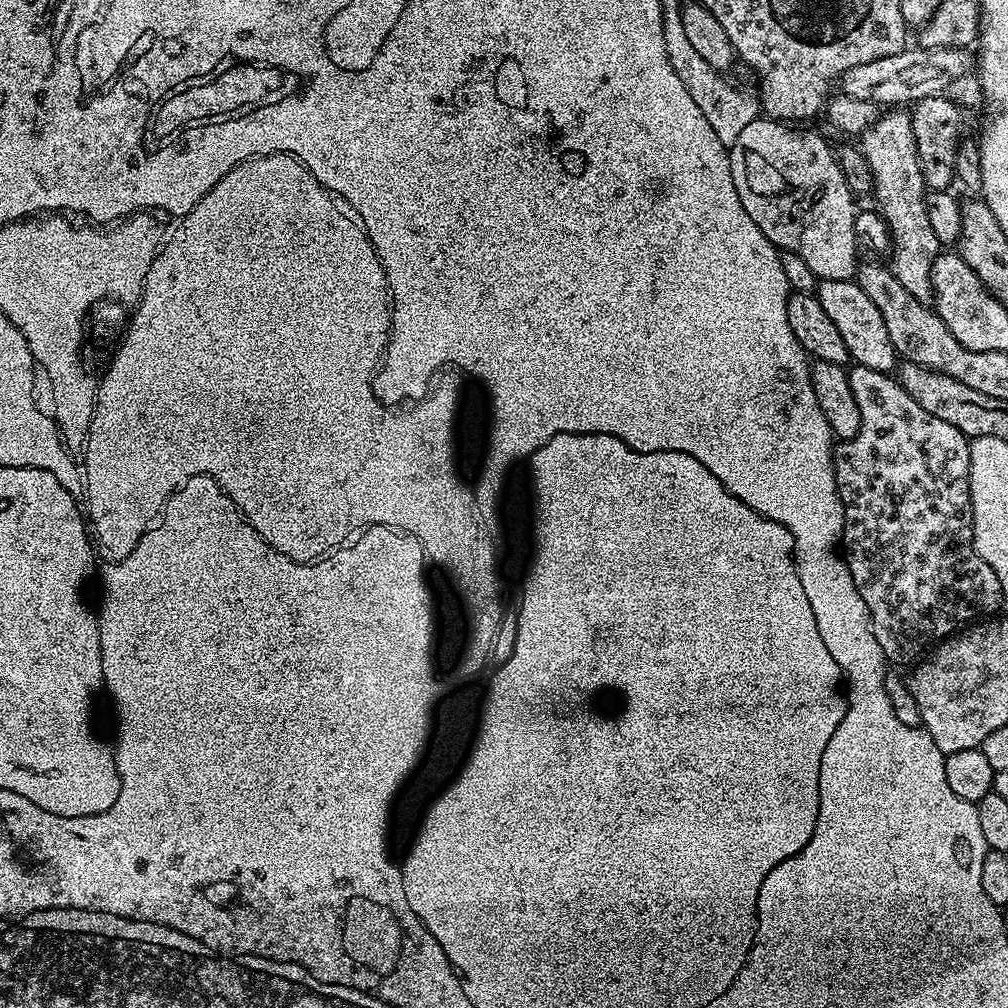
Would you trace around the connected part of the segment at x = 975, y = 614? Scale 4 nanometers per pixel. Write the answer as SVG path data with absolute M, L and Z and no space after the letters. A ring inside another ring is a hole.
M856 364L848 368L848 381L850 390L854 390L854 402L858 402L860 429L854 438L837 443L832 454L832 465L836 471L836 489L844 507L842 555L850 570L850 578L854 578L858 594L862 594L862 602L866 602L872 619L874 638L878 638L878 646L882 646L885 661L912 659L915 661L925 649L953 635L961 626L977 618L995 617L999 613L996 611L1005 603L1002 598L1002 586L998 586L998 574L994 574L994 570L990 570L990 566L982 562L975 546L972 545L972 495L968 481L970 440L962 434L962 430L958 430L958 426L950 426L950 422L942 422L942 418L926 414L926 410L922 410L922 406L918 406L918 402L914 402L914 398L906 394L899 379L893 378L889 373L870 370L866 366Z

